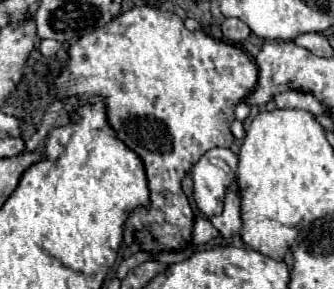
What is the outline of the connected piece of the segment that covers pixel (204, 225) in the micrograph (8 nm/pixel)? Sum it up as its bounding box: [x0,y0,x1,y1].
[193,218,219,244]

